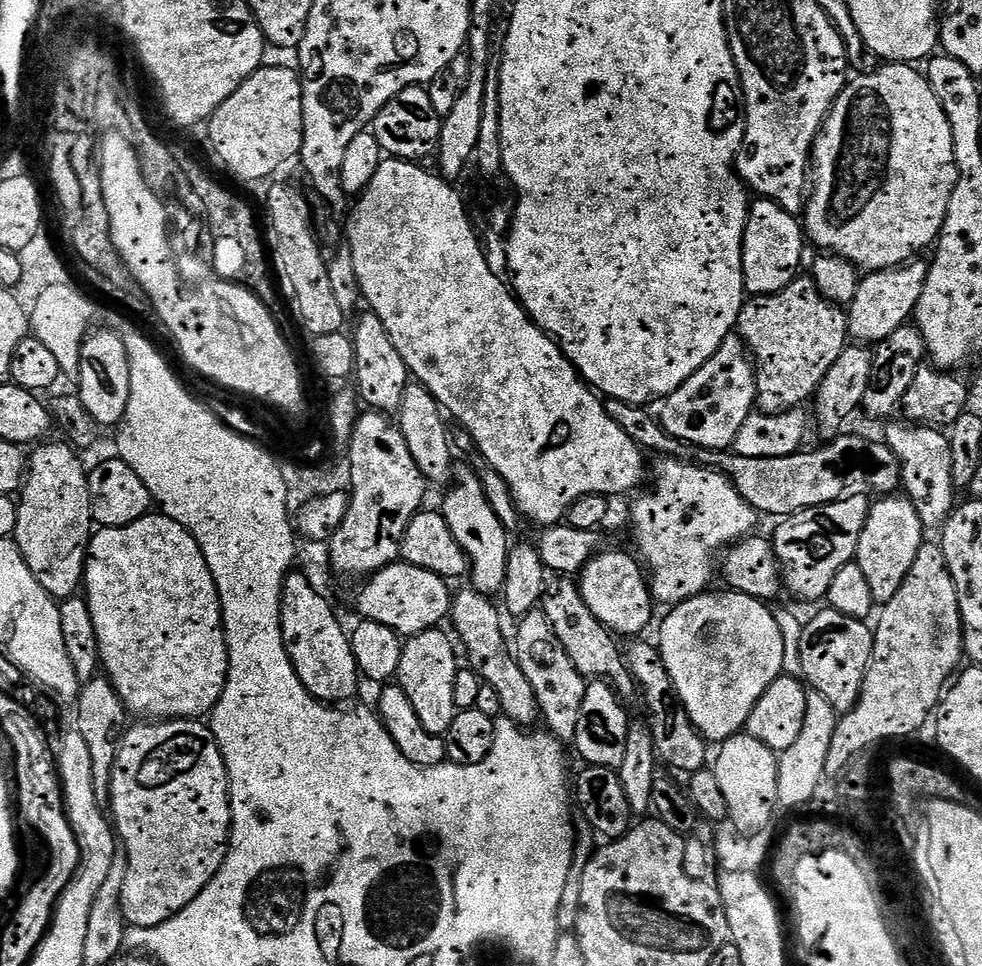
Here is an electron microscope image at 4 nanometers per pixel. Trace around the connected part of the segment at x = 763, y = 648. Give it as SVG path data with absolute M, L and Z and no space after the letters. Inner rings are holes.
M709 590L703 596L675 605L661 622L658 639L660 657L678 690L682 706L690 714L690 722L694 722L709 742L723 742L737 735L747 725L750 710L754 710L758 698L766 694L770 682L777 680L784 670L782 630L778 630L775 611L753 596L735 590L723 591Z

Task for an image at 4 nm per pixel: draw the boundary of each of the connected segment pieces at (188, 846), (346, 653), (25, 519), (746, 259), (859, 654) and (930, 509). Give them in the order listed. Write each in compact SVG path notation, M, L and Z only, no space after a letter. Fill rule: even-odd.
M200 718L133 723L124 733L114 762L111 808L115 835L128 854L126 886L122 886L122 914L133 928L157 928L190 906L190 902L210 886L214 874L218 874L228 857L232 830L228 771L211 727ZM160 756L172 756L172 760L160 768Z
M300 570L289 571L284 577L284 589L280 595L280 625L282 626L282 638L288 651L290 662L306 690L315 700L325 702L352 702L356 691L362 685L362 677L356 666L354 650L349 633L344 632L340 620L336 617L333 601L322 598L307 582L304 573Z
M41 443L27 461L24 483L18 493L14 543L26 566L30 566L30 574L38 578L38 586L59 602L81 591L94 521L90 506L89 469L84 468L80 461L81 453L71 443L48 443Z
M756 198L751 201L742 242L742 274L744 291L749 297L778 294L801 275L806 233L801 221L772 200Z
M825 607L802 630L802 670L801 675L807 687L822 694L837 714L849 712L858 702L862 682L872 657L873 629L865 621L855 620L838 610Z
M893 419L885 430L883 439L892 452L900 459L900 478L908 500L914 502L918 518L922 518L925 529L943 525L957 507L958 489L952 480L952 451L947 435L935 426L925 426L907 419Z

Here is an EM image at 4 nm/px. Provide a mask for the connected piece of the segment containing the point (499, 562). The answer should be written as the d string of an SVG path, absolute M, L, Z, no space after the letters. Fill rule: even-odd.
M474 471L473 473L464 472L459 476L460 473L455 477L451 487L447 489L449 492L444 500L442 515L450 526L450 532L454 534L454 538L468 556L471 587L492 598L495 597L495 592L497 595L503 593L504 590L506 562L510 551L510 543L508 544L510 532L500 521L498 514L494 512L494 506L490 506L479 475Z

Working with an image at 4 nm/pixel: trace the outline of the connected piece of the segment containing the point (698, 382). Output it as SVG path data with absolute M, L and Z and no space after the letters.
M733 334L725 338L722 346L718 346L715 354L691 378L682 382L682 386L678 386L678 390L674 390L674 394L663 401L661 408L664 409L658 412L658 419L661 428L674 438L699 448L723 452L735 445L738 430L742 430L742 422L746 422L746 418L752 415L756 407L756 366L747 344L739 335Z

